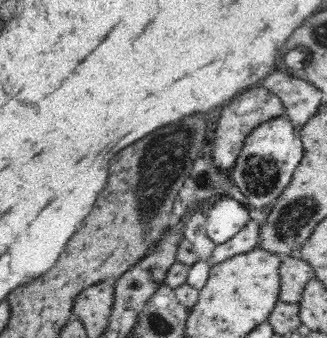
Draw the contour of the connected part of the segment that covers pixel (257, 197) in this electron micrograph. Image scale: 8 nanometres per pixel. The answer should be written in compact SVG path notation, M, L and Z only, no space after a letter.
M285 116L275 117L255 127L246 139L230 178L248 199L249 205L267 210L290 185L292 175L304 155L301 130Z

